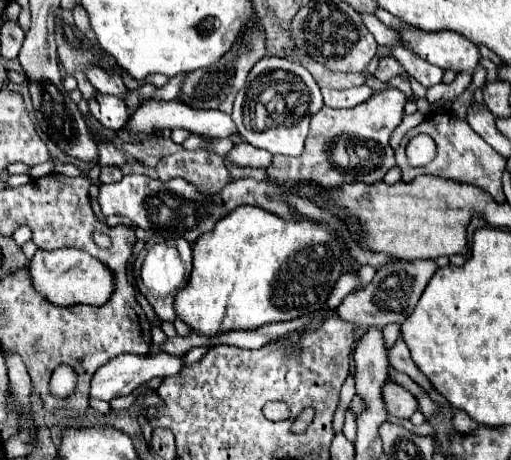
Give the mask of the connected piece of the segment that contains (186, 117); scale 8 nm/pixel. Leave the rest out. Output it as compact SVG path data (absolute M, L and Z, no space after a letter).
M146 101L142 103L136 113L130 117L128 121L128 129L132 133L154 133L154 131L162 131L162 129L174 129L174 127L182 127L188 129L190 133L214 139L214 137L230 137L236 127L232 125L230 115L224 115L220 111L206 111L206 109L192 109L180 101Z

